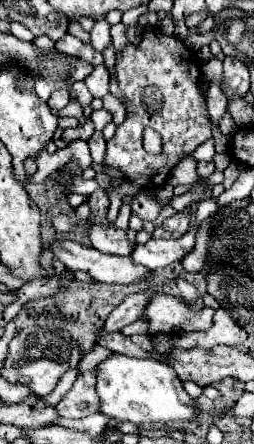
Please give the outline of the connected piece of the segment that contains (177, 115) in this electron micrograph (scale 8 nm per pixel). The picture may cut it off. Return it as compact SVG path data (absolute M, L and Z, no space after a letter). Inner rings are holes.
M158 28L146 30L140 44L128 44L116 60L116 80L126 96L126 120L106 142L104 164L124 172L128 180L136 180L142 188L160 188L170 170L202 142L212 138L206 98L198 82L202 70L196 54L176 36L166 36ZM150 126L162 136L162 152L158 156L142 150L142 130Z

